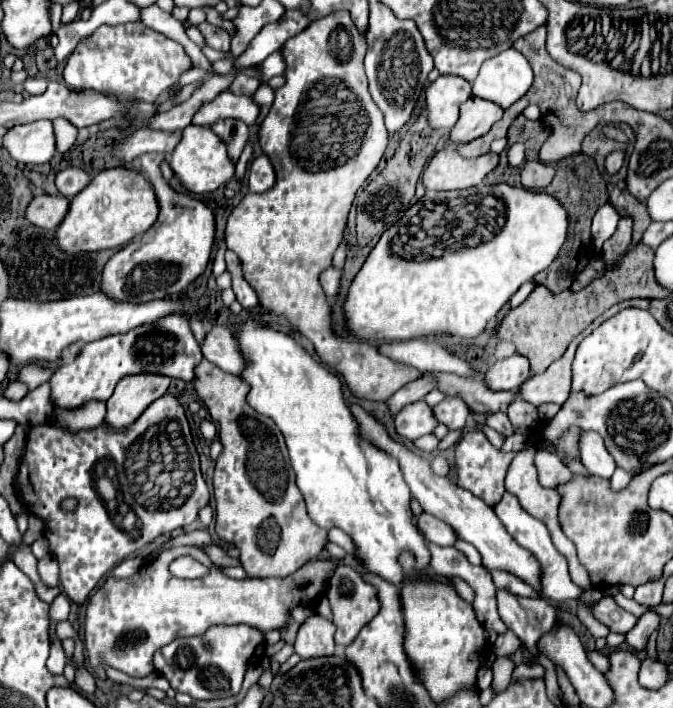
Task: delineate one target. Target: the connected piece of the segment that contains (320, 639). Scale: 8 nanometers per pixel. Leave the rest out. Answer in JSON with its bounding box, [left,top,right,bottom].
[294,615,336,659]

